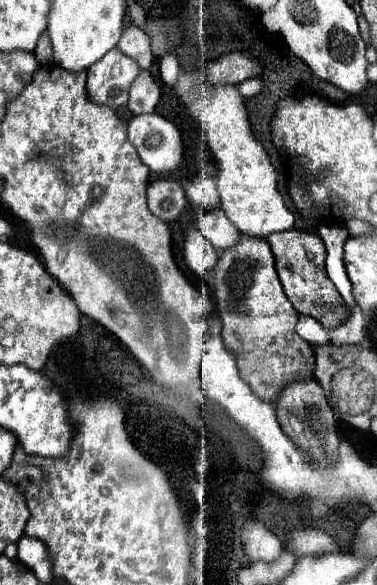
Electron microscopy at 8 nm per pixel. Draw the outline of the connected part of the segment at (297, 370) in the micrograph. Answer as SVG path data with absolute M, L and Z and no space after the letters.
M241 235L241 247L219 257L215 297L223 323L223 343L233 353L241 377L259 399L275 403L285 385L311 379L315 373L315 351L295 331L299 313L283 295L273 253L265 239L245 239Z

